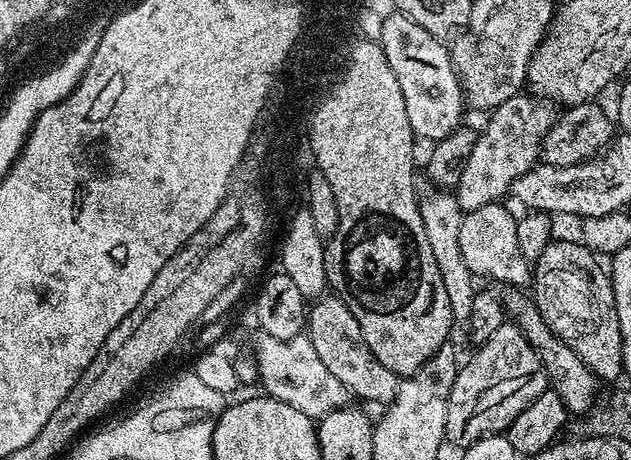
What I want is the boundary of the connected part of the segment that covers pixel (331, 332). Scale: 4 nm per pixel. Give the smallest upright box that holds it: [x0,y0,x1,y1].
[306,293,401,405]

